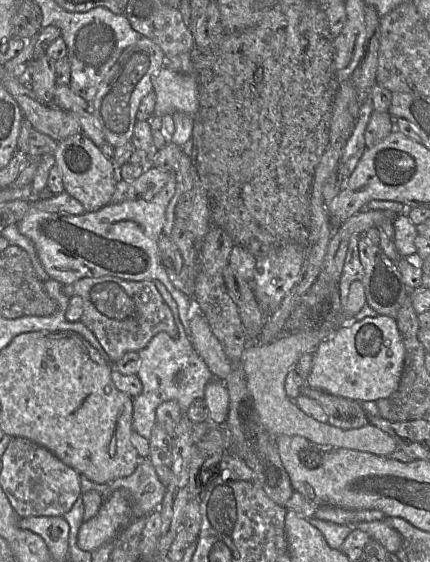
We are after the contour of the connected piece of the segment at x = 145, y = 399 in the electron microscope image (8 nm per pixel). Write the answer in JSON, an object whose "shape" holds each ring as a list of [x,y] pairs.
{"shape":[[[153,280],[165,303],[172,311],[178,328],[178,337],[172,338],[165,332],[156,334],[148,345],[138,352],[140,363],[137,377],[142,383],[142,392],[132,399],[133,403],[133,431],[149,440],[153,426],[156,424],[156,409],[167,401],[176,402],[183,415],[195,399],[203,399],[208,382],[215,379],[204,360],[194,350],[182,325],[177,303],[168,290],[158,280]]]}

